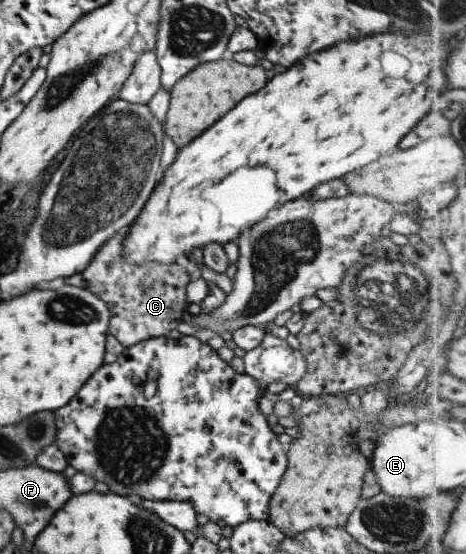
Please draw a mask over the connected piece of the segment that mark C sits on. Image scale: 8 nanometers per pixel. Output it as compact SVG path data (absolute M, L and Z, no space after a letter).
M121 229L100 246L83 271L63 277L64 283L87 290L107 304L110 314L108 333L119 341L123 348L135 345L151 337L167 336L178 323L189 318L185 301L185 286L190 279L184 272L181 261L165 265L156 261L130 263L122 255L122 241L128 232Z

